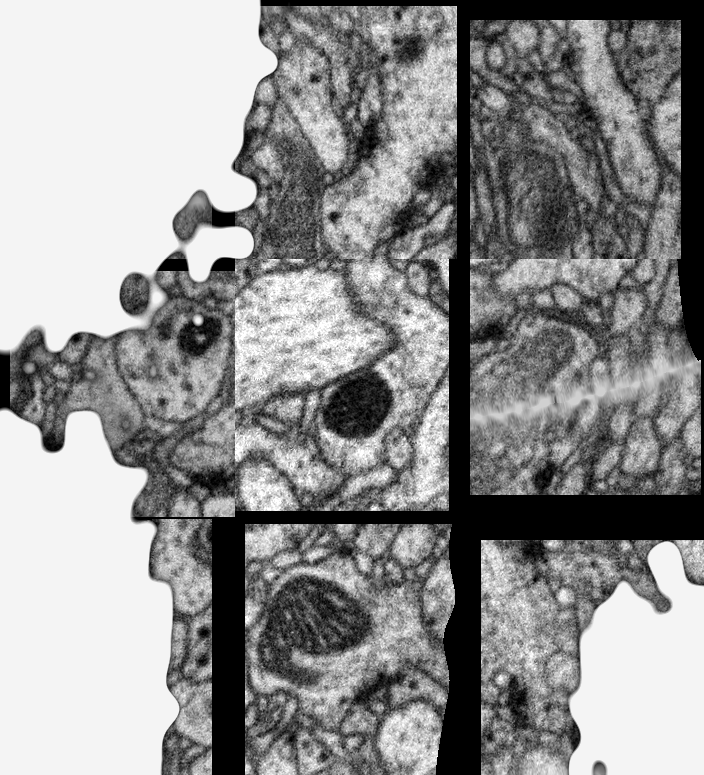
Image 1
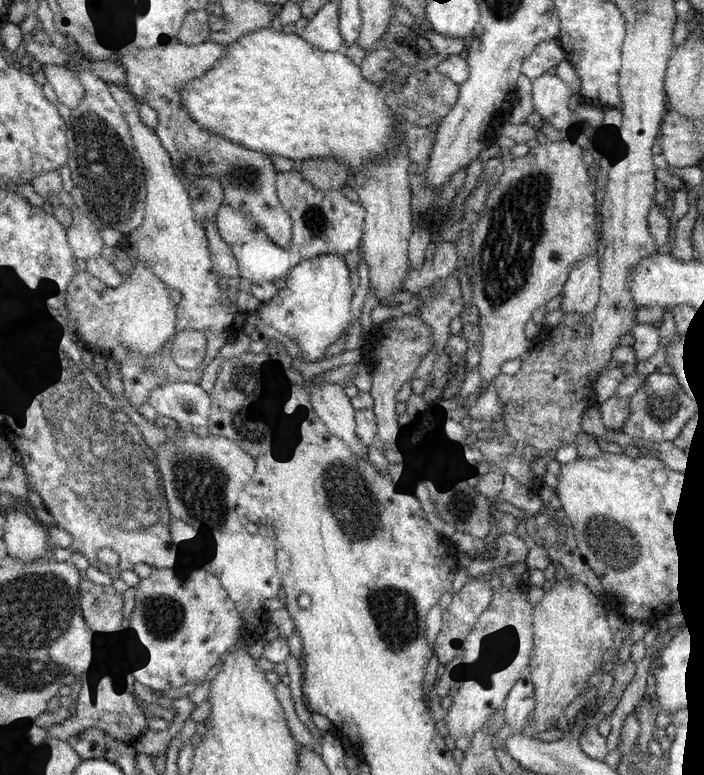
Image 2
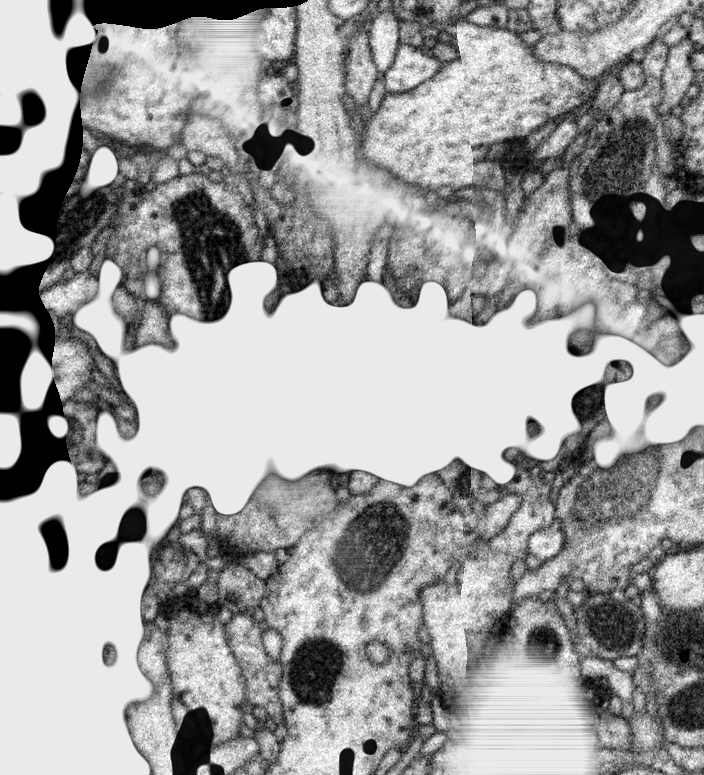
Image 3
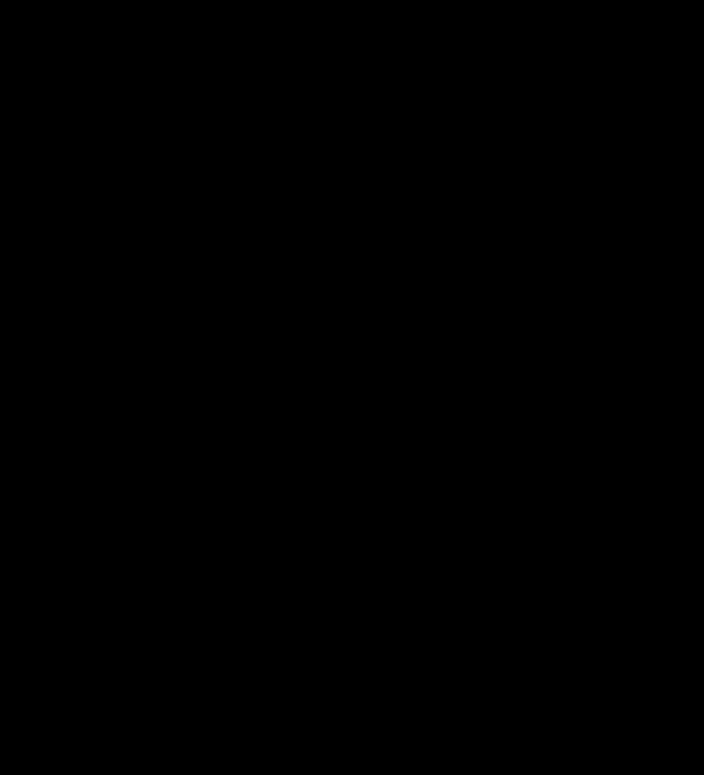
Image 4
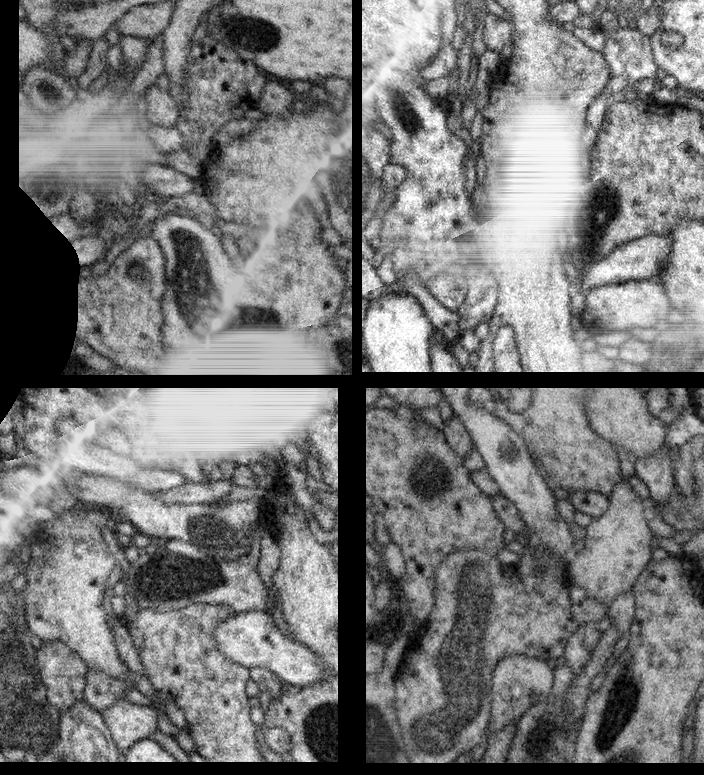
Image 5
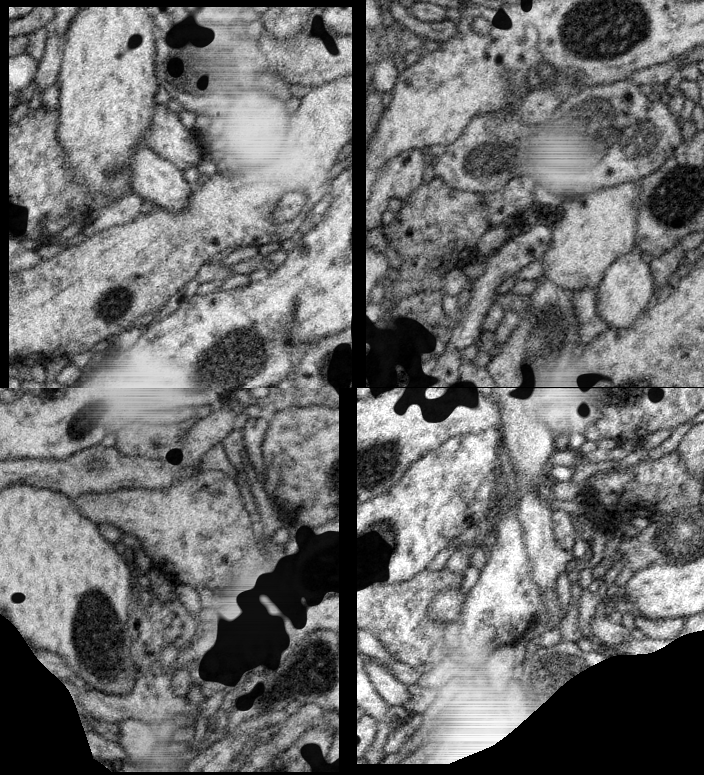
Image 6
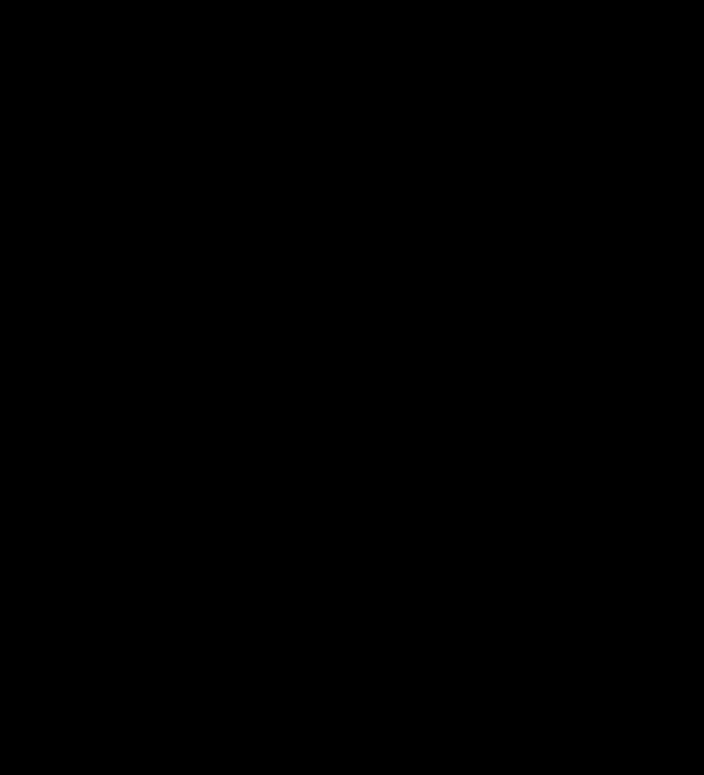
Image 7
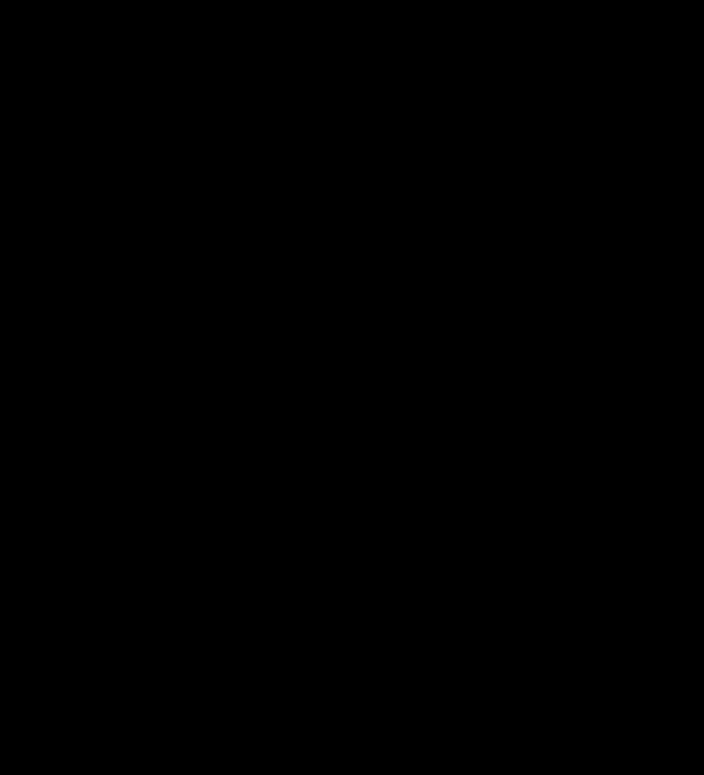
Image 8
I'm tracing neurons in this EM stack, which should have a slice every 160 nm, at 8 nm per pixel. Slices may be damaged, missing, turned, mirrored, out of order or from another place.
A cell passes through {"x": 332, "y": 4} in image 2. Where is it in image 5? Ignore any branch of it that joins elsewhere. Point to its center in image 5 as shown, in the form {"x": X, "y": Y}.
{"x": 432, "y": 218}

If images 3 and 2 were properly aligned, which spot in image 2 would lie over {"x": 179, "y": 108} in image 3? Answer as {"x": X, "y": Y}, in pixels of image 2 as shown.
{"x": 570, "y": 79}

